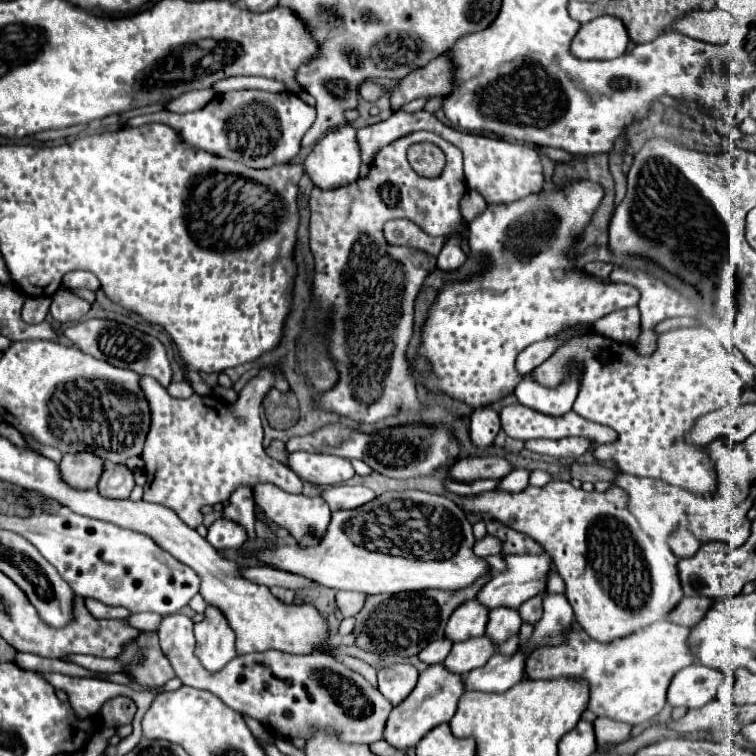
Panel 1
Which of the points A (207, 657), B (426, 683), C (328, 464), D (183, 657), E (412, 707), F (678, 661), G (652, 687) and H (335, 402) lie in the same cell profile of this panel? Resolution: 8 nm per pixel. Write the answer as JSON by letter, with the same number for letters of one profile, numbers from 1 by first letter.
{"A":1,"B":2,"C":3,"D":4,"E":2,"F":5,"G":5,"H":6}

